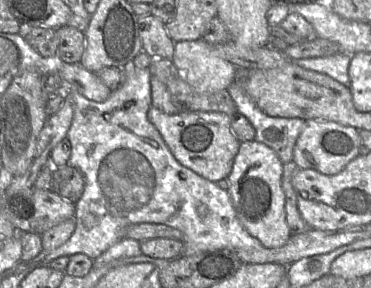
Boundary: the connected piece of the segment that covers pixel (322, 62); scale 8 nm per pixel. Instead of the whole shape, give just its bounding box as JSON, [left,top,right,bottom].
[292,53,352,89]

